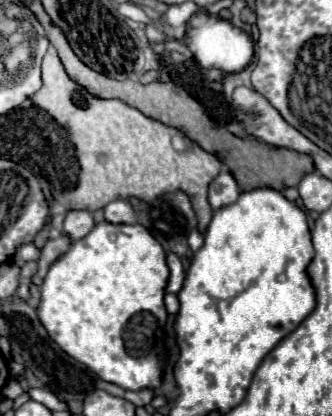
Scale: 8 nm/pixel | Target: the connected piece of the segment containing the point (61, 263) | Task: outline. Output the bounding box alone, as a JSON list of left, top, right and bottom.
[38,220,170,390]

